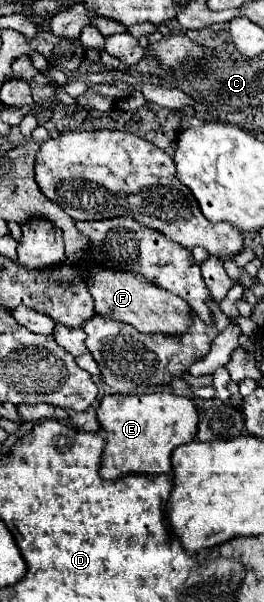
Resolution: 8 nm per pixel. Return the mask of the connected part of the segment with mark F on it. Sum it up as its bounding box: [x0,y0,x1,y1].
[90,267,192,335]

